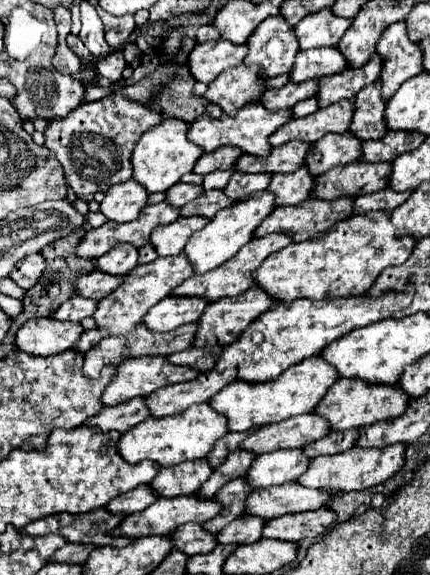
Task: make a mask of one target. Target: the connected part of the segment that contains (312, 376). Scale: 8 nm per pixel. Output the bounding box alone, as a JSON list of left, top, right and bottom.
[211,355,337,431]

